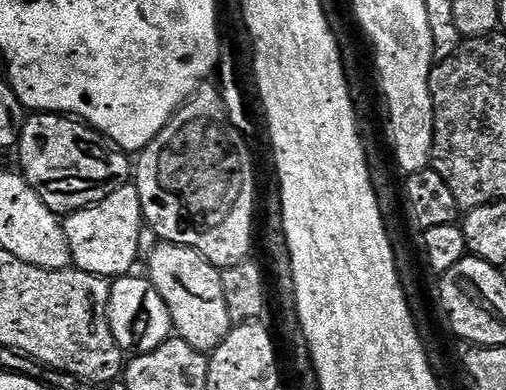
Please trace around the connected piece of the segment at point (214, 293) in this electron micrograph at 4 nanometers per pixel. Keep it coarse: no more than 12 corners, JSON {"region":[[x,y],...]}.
{"region":[[160,242],[146,277],[174,333],[218,348],[233,325],[220,267]]}

